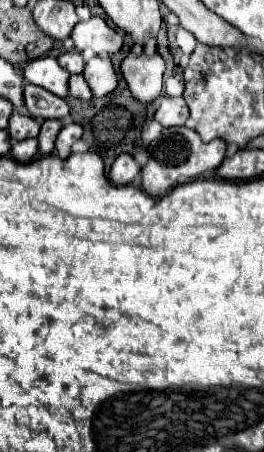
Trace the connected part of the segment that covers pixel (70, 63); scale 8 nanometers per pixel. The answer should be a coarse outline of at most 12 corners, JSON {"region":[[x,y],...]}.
{"region":[[78,51],[58,57],[68,73],[82,73],[84,59]]}

